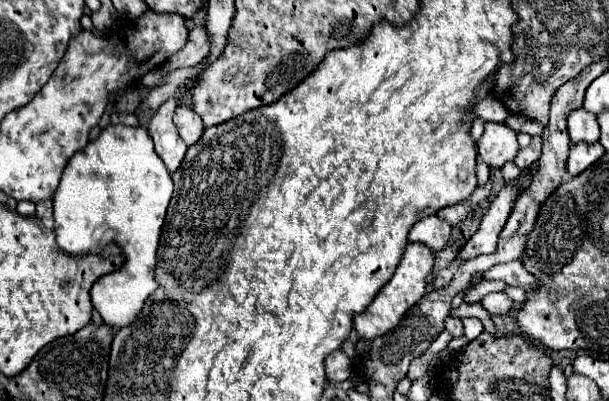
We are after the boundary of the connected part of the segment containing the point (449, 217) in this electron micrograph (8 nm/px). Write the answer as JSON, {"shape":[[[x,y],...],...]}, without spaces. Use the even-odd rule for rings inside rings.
{"shape":[[[488,182],[484,188],[476,188],[470,198],[462,200],[462,202],[458,202],[458,204],[454,204],[454,206],[448,206],[448,208],[440,210],[440,212],[438,212],[438,218],[442,218],[442,220],[446,220],[448,224],[456,226],[456,224],[464,222],[466,216],[480,204],[480,200],[488,198],[488,194],[490,194],[490,182]]]}

